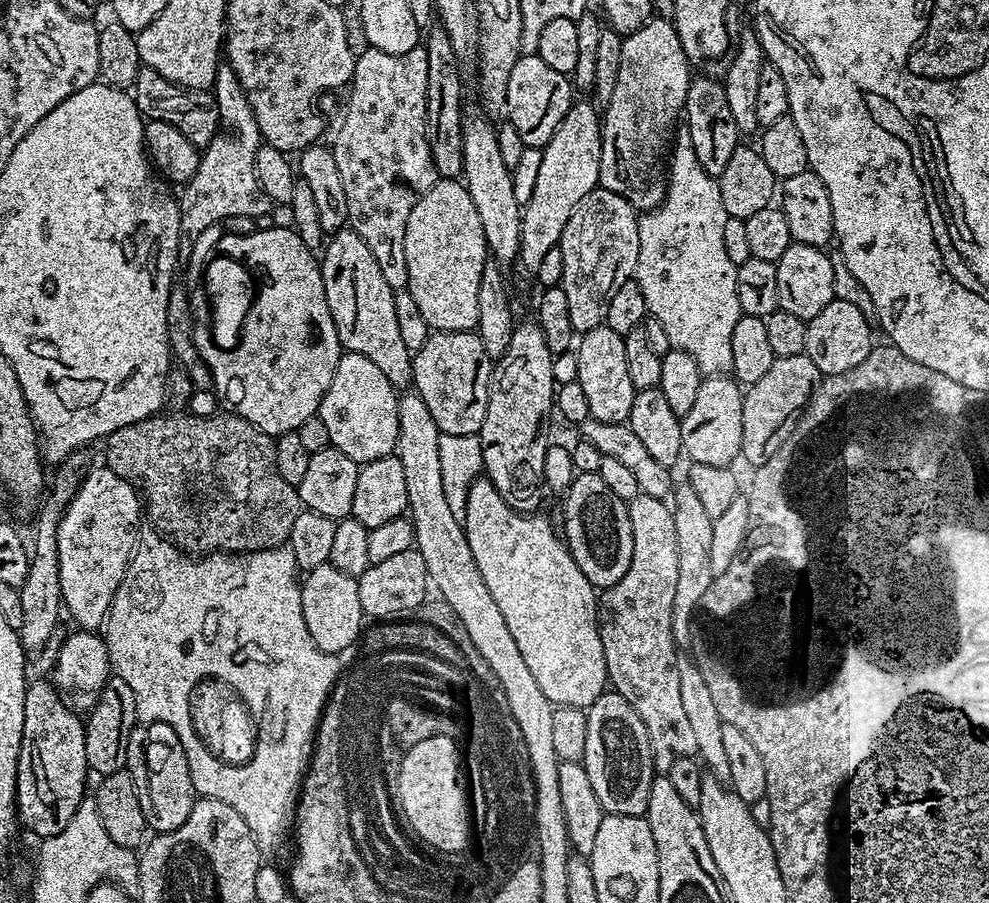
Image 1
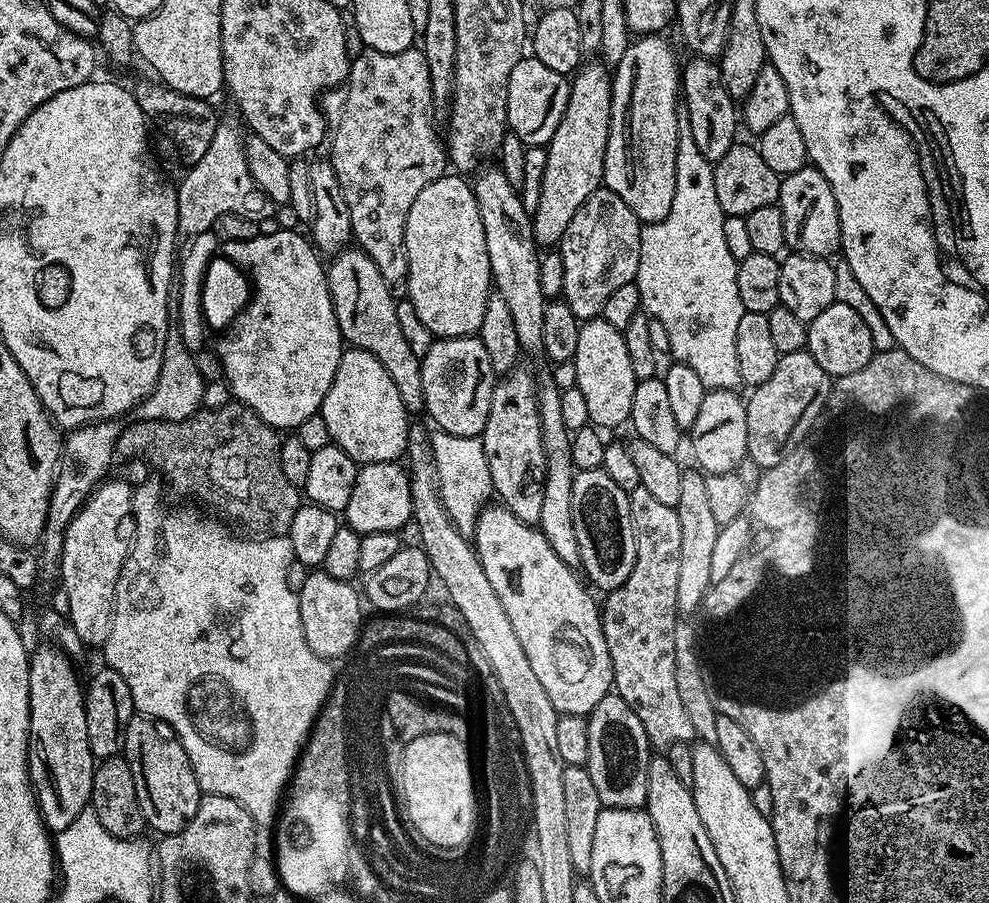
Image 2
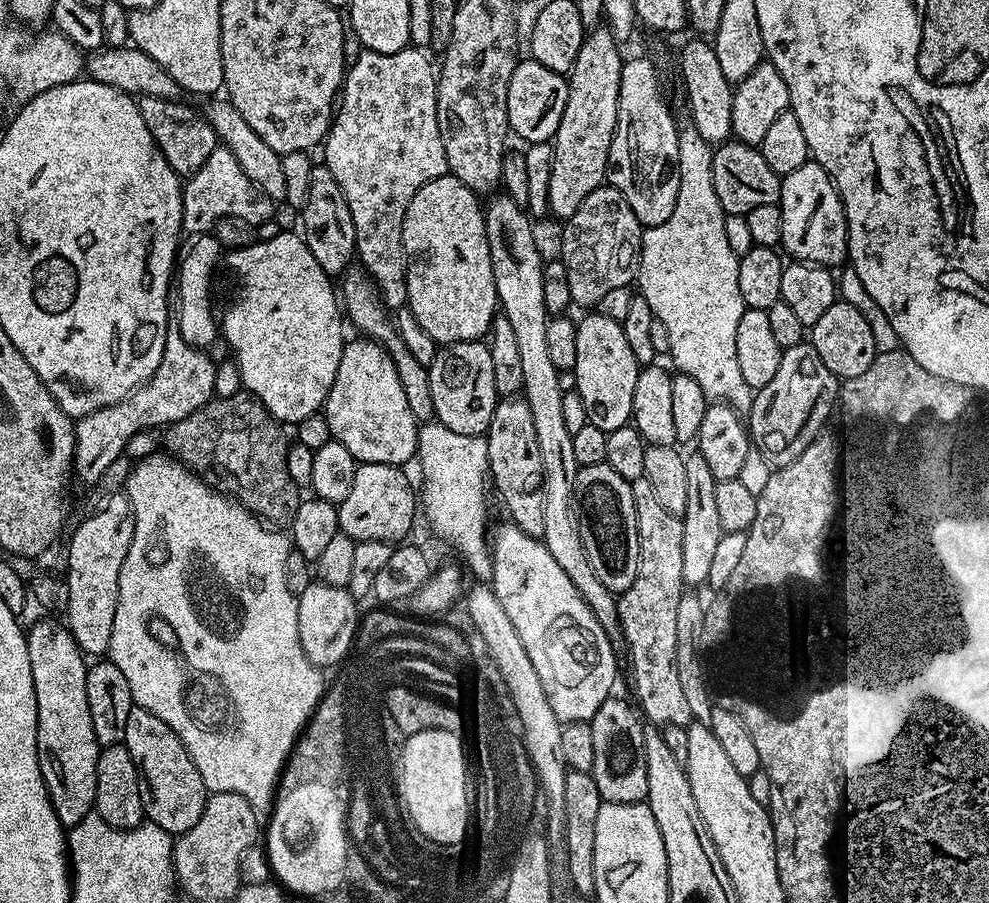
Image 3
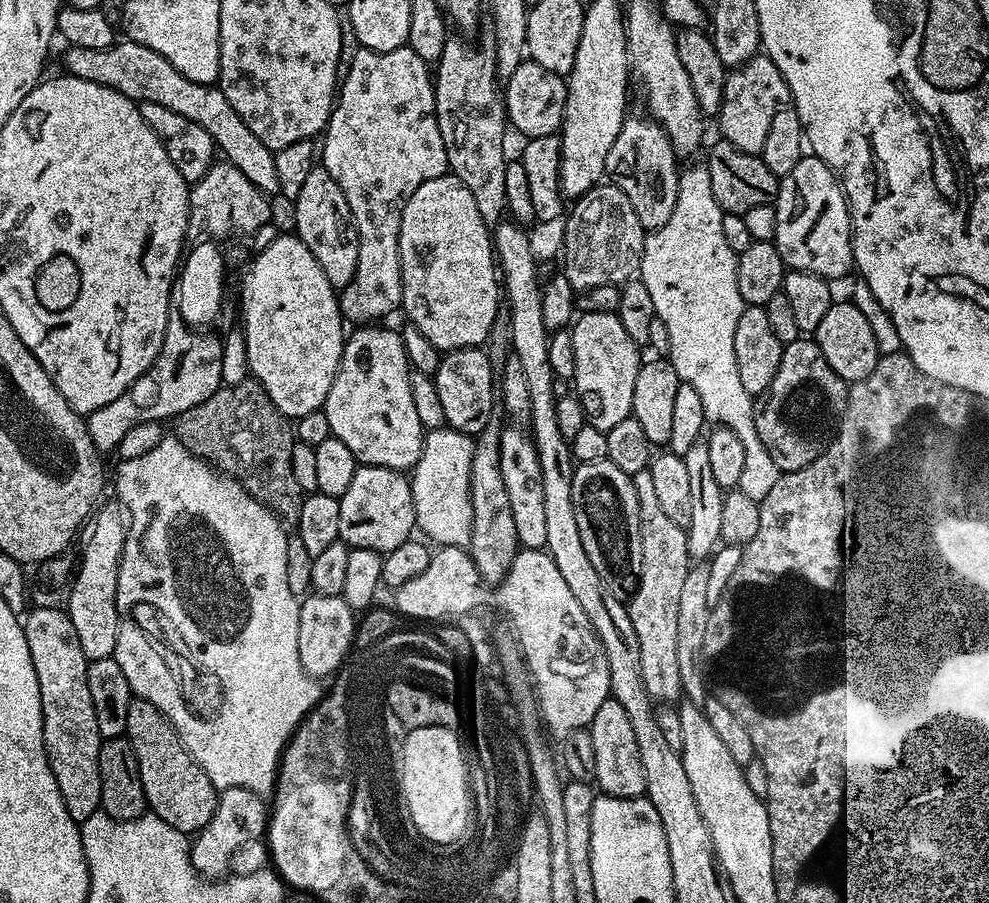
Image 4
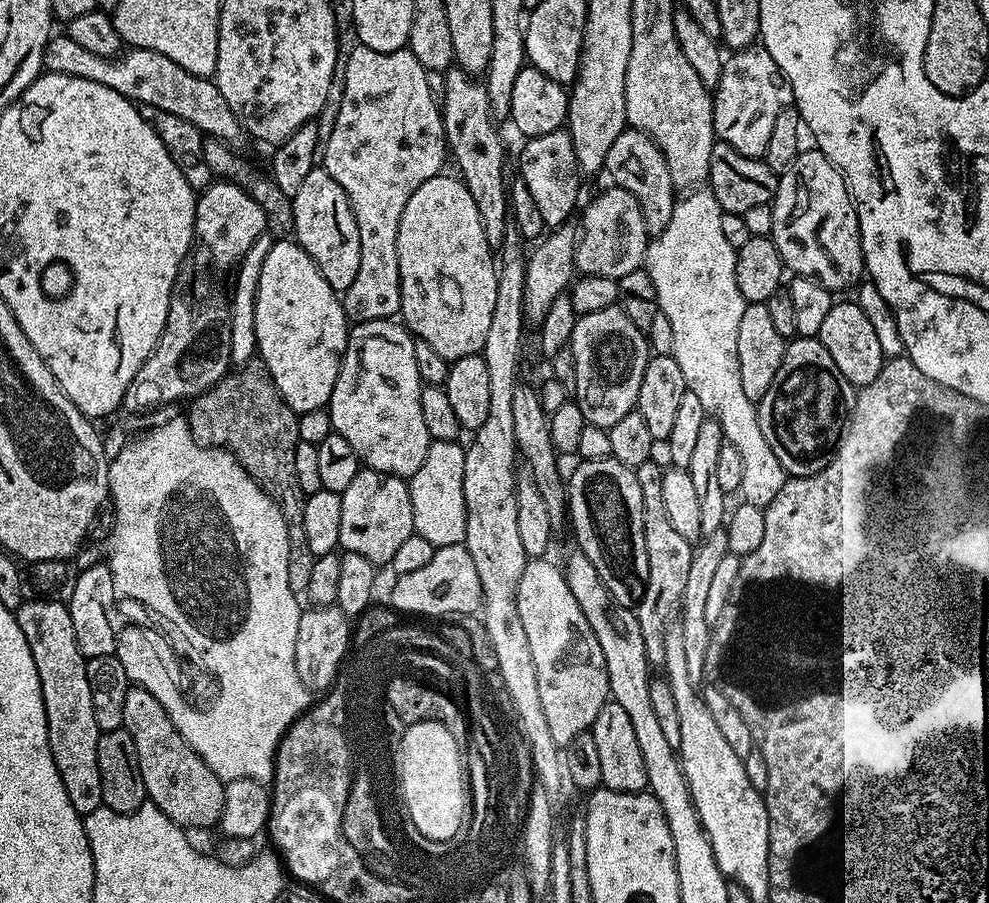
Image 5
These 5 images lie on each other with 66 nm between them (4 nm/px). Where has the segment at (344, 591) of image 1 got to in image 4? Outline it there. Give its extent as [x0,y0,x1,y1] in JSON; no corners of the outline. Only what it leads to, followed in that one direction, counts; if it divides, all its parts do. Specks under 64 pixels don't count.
[298,594,357,678]

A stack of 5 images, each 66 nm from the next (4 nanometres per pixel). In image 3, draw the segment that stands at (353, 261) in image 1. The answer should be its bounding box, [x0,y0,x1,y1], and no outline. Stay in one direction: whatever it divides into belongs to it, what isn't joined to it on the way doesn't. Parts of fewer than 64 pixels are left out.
[340,266,434,423]

